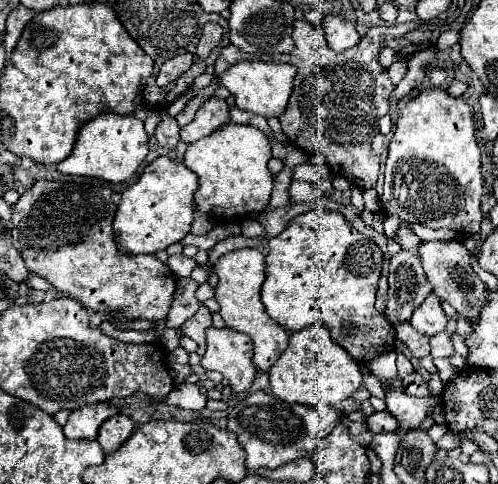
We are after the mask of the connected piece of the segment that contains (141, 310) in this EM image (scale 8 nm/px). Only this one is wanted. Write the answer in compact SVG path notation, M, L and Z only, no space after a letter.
M36 181L20 199L18 203L12 207L12 237L14 237L14 245L16 249L22 253L24 263L30 271L34 271L36 275L44 277L48 283L52 283L56 289L68 293L70 297L74 297L82 307L92 309L92 311L114 311L114 309L122 309L124 315L128 319L150 319L150 321L164 321L172 303L172 293L174 293L174 273L168 269L168 265L164 265L162 261L158 261L154 255L138 255L138 257L128 257L124 253L118 251L116 243L114 243L114 233L112 233L112 219L114 219L114 211L116 205L112 203L112 191L104 185L78 185L78 183L60 183L60 181Z

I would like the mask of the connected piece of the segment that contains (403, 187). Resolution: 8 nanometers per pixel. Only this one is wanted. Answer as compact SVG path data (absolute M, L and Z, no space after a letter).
M432 87L420 91L398 115L396 133L390 141L386 159L386 179L384 193L380 195L380 205L386 215L398 215L408 223L422 223L432 229L452 229L462 235L476 235L480 231L482 211L482 173L480 173L480 149L476 145L472 109L442 87Z

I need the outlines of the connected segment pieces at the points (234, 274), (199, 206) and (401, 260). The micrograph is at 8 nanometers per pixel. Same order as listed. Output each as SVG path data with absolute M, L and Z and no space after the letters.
M238 249L222 255L214 263L214 271L220 277L216 285L216 301L220 305L220 315L226 325L234 331L242 331L252 337L254 343L254 365L262 371L268 371L272 363L288 345L288 331L268 317L266 307L260 301L260 287L266 279L266 255L260 249Z
M228 123L188 145L184 165L200 179L194 195L196 211L208 217L246 217L264 211L270 205L270 193L274 189L274 175L266 167L270 157L270 139L264 131L250 125Z
M400 251L390 259L388 285L384 317L392 325L396 325L396 321L408 321L412 311L420 307L432 291L418 255L412 251Z

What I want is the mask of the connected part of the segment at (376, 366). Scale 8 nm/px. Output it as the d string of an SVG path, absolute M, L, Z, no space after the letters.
M388 351L384 355L378 355L376 359L372 359L370 363L366 363L366 367L378 375L380 381L397 377L398 370L396 366L396 351Z

